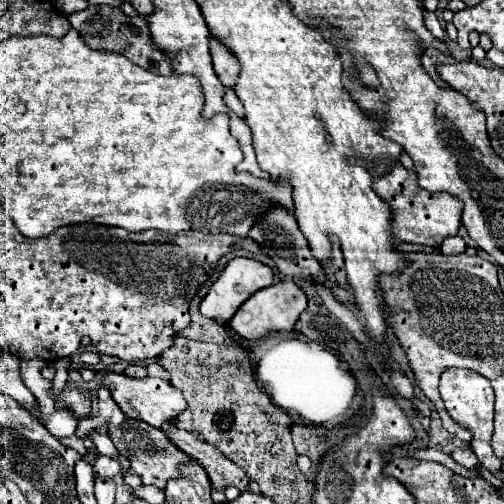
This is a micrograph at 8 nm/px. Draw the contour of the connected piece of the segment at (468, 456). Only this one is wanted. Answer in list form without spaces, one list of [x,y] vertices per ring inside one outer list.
[[[457,448],[457,450],[451,452],[451,458],[453,458],[457,464],[465,466],[465,468],[473,468],[473,466],[477,464],[477,456],[473,454],[471,448]]]

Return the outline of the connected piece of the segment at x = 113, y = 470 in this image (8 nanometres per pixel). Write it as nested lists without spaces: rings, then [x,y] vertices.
[[[99,456],[93,464],[93,470],[99,478],[111,478],[111,476],[117,475],[120,473],[122,468],[118,460],[114,458],[109,458],[109,456]]]

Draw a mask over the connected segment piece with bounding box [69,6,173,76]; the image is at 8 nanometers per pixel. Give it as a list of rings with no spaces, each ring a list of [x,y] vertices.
[[[89,6],[81,12],[73,12],[69,16],[69,22],[83,36],[85,44],[89,44],[91,48],[119,52],[119,54],[127,56],[131,62],[135,62],[137,66],[141,66],[153,74],[161,74],[161,76],[173,74],[171,58],[169,58],[169,54],[159,52],[159,48],[153,44],[145,16],[141,16],[141,14],[125,16],[123,10],[113,8],[113,6]]]

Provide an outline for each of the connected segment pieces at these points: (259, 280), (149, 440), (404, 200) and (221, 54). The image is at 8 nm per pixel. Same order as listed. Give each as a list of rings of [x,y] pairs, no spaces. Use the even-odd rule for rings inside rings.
[[[233,258],[227,262],[227,266],[223,268],[223,272],[219,274],[219,278],[213,282],[213,286],[209,288],[207,296],[201,300],[199,310],[203,316],[211,318],[211,320],[219,320],[223,324],[227,324],[231,320],[231,316],[237,312],[237,308],[257,290],[271,286],[275,282],[273,278],[273,270],[257,260],[251,258]]]
[[[127,418],[121,426],[109,426],[109,436],[115,444],[115,448],[125,454],[131,462],[131,470],[135,474],[139,474],[139,478],[143,480],[143,484],[153,484],[161,490],[165,490],[165,484],[177,476],[177,468],[181,464],[189,464],[191,456],[185,454],[183,450],[179,450],[161,428],[153,428],[149,424],[145,424],[143,420],[133,420]]]
[[[395,162],[387,174],[377,178],[373,184],[373,190],[391,206],[393,210],[393,234],[401,242],[411,244],[423,244],[439,248],[441,242],[449,236],[457,236],[461,226],[461,214],[463,204],[453,194],[441,194],[441,192],[429,192],[419,188],[417,174],[413,170],[405,170],[401,162]]]
[[[211,38],[211,56],[213,56],[213,68],[217,72],[217,76],[221,78],[221,82],[229,88],[233,88],[237,74],[239,74],[239,64],[237,60],[227,52],[225,46],[221,46],[217,40]]]

